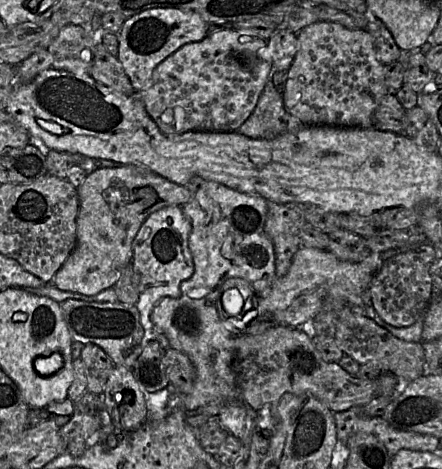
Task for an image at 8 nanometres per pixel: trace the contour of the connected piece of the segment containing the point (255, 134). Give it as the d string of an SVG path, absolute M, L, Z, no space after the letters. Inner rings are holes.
M272 65L267 83L254 111L237 130L238 133L248 138L271 140L285 133L296 132L303 127L303 124L291 115L284 106L282 93L275 87L272 81L275 70Z

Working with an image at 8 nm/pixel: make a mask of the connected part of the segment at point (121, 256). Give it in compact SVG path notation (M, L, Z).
M133 166L98 169L86 177L77 191L76 247L51 284L59 290L87 296L114 287L122 270L131 262L133 241L141 225L152 213L165 207L182 207L191 199L187 186Z

